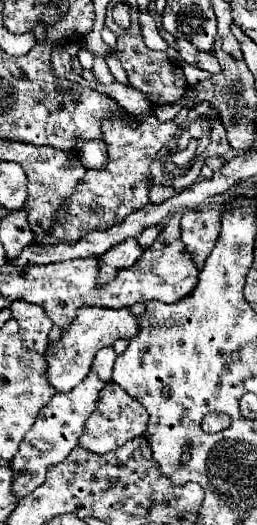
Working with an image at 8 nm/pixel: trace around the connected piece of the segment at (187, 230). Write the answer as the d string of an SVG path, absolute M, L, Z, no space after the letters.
M209 204L207 210L201 212L185 212L181 216L181 238L185 242L187 252L191 252L193 262L201 270L207 256L215 248L217 236L221 230L221 204Z

